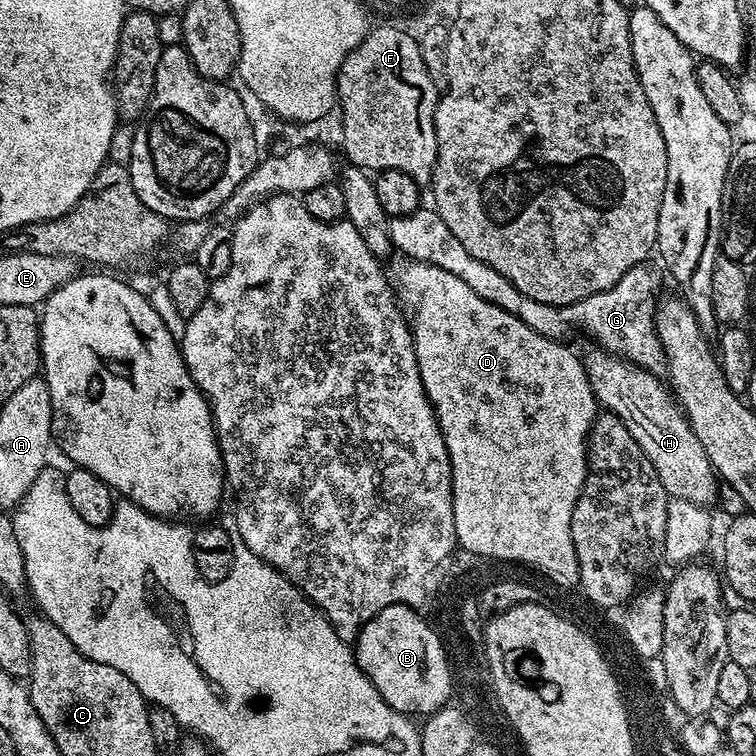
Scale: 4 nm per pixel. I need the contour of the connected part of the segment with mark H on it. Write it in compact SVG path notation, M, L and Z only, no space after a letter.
M598 346L593 349L587 355L584 354L582 359L597 403L603 409L613 412L626 426L626 430L630 430L630 434L634 434L634 442L638 442L638 446L642 446L646 458L650 458L650 462L669 497L673 500L685 500L705 506L715 505L718 489L716 469L712 467L706 450L702 450L702 442L698 442L694 430L688 425L688 417L678 407L667 385L627 357L611 353Z

